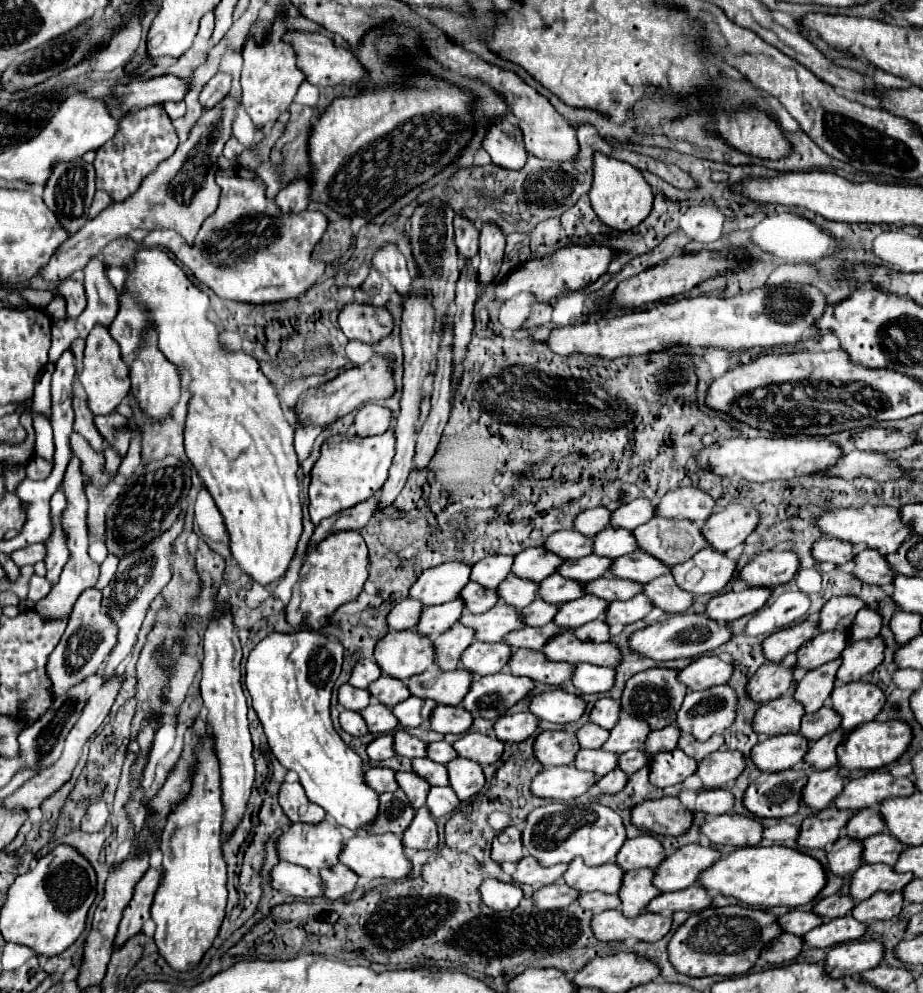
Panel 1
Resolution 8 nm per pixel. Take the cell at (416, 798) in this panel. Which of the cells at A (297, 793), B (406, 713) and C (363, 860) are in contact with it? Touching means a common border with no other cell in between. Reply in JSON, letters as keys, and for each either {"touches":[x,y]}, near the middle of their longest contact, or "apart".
{"A":"apart","B":"apart","C":"apart"}

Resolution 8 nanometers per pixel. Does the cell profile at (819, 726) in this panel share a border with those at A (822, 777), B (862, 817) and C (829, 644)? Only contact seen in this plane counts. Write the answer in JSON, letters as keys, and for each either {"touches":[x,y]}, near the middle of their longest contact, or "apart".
{"A":"apart","B":"apart","C":"apart"}

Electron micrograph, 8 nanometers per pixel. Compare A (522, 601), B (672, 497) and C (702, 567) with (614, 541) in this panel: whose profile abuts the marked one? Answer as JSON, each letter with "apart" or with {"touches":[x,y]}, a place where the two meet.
{"A":"apart","B":"apart","C":"apart"}

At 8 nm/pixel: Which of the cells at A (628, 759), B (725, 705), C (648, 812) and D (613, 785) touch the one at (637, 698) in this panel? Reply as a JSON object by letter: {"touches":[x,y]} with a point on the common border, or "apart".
{"A":"apart","B":{"touches":[679,708]},"C":"apart","D":"apart"}

